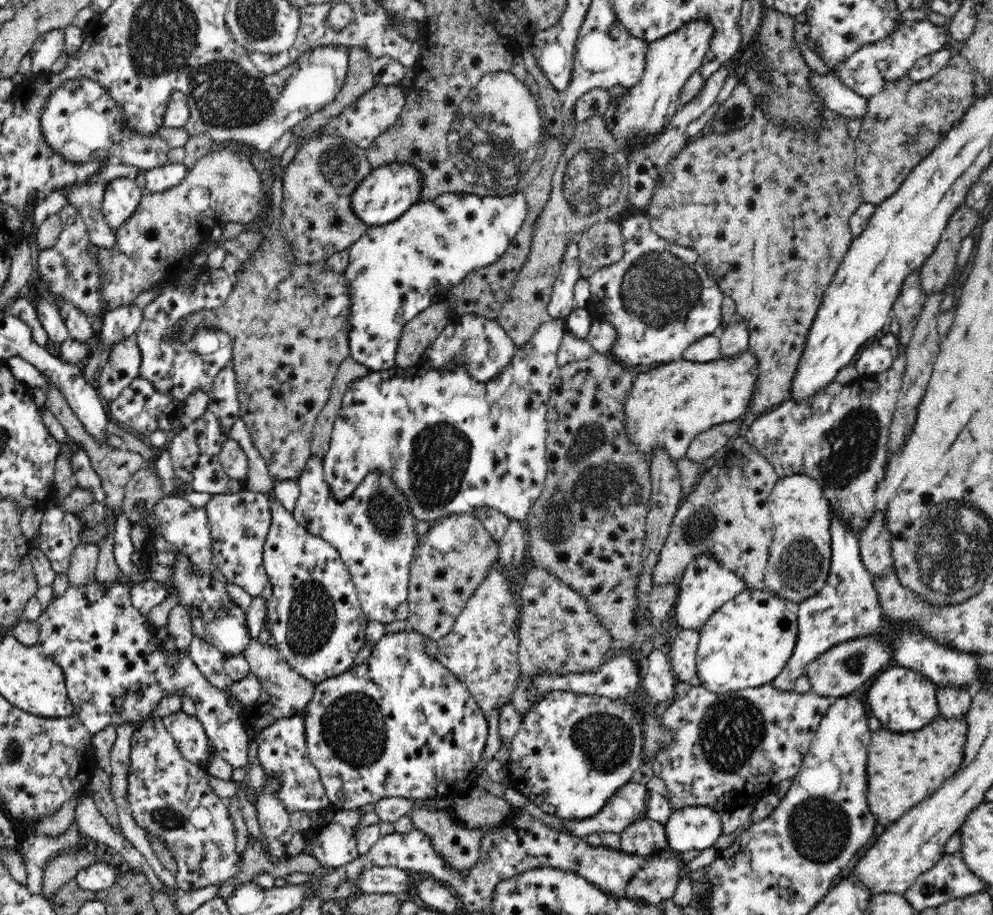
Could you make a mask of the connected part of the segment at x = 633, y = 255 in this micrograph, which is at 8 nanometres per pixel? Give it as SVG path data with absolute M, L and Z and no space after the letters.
M646 214L630 215L620 223L624 235L624 256L612 265L604 265L589 276L590 298L586 309L592 322L612 323L616 340L609 355L624 366L648 366L663 364L682 358L683 352L702 337L716 334L720 327L720 310L723 294L710 275L710 269L698 255L698 251L660 238L652 230Z

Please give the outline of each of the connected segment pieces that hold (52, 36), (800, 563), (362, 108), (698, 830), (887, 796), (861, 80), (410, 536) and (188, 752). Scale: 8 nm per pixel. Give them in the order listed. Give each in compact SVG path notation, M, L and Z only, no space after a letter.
M65 27L54 28L36 38L29 52L32 61L31 72L34 74L50 73L51 66L64 53L64 45Z
M805 474L779 478L769 496L775 534L765 570L771 590L786 600L800 603L824 586L831 564L831 506L819 482Z
M376 84L373 89L366 91L356 102L345 108L340 116L333 118L330 124L322 127L322 131L328 135L344 137L366 150L380 134L398 122L405 100L401 87Z
M708 806L674 809L664 822L668 847L676 854L710 848L722 834L721 824L720 814Z
M938 716L932 724L910 734L896 734L878 730L872 734L870 754L866 766L866 802L868 810L883 829L896 822L903 814L932 796L950 778L964 758L966 719L946 720Z
M928 20L904 21L896 32L887 36L883 41L866 45L857 53L852 54L839 66L835 74L842 84L856 92L857 95L870 98L884 88L886 82L894 82L907 76L908 71L923 56L928 56L944 49L948 42L948 29Z
M315 454L308 458L299 478L300 496L296 500L296 506L292 511L293 515L310 534L323 538L339 552L351 574L361 610L368 622L382 622L387 625L394 621L407 620L409 616L410 565L423 533L421 523L412 514L411 503L408 502L403 490L396 486L394 478L390 478L388 474L382 476L374 468L364 476L348 498L338 500L325 479L323 458L324 456L315 456Z
M181 710L164 716L162 722L176 742L181 755L194 764L202 765L208 758L211 743L205 733L205 727L197 717Z

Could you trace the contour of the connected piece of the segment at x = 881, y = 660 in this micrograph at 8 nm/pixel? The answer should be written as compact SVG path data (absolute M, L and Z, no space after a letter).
M860 638L860 640L848 640L839 645L834 645L831 650L820 654L816 660L812 660L807 667L805 676L808 678L812 691L826 697L835 699L846 694L856 692L866 680L869 680L888 664L892 658L889 646L881 638Z

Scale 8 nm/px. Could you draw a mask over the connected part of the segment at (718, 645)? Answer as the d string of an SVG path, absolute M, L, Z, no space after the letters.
M744 589L700 628L695 663L700 684L722 694L771 683L788 663L797 637L797 615L784 602L762 591Z

